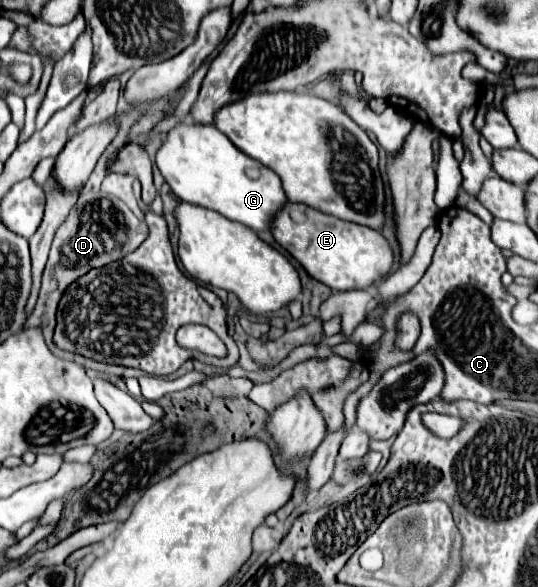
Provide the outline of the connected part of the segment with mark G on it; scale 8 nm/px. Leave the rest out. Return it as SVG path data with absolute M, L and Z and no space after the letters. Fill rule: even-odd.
M179 122L169 130L155 154L155 164L179 200L215 210L229 220L237 220L255 232L267 230L275 212L287 202L279 176L245 156L213 124Z

